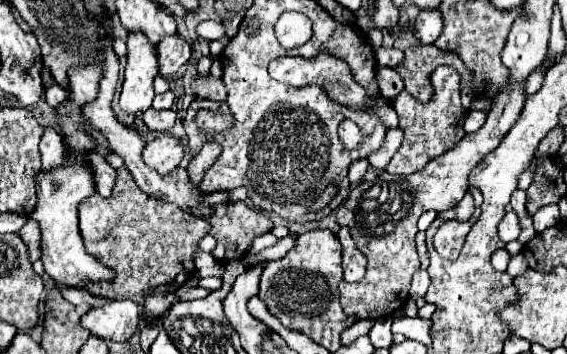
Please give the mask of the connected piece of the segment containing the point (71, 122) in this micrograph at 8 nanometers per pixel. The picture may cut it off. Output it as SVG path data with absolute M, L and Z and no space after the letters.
M88 63L82 67L72 67L70 69L70 99L58 109L62 115L62 133L64 139L70 147L70 161L50 173L40 173L36 175L36 189L38 189L38 203L34 213L30 215L32 219L38 221L42 229L42 261L44 261L44 271L64 287L80 287L86 289L88 283L100 283L106 281L110 283L114 279L114 271L104 267L98 259L88 255L84 251L82 237L78 235L78 203L94 193L94 179L90 169L86 167L86 153L94 149L94 143L90 135L84 131L84 119L80 113L80 107L88 101L94 101L98 93L98 81L100 81L100 65L98 63Z

